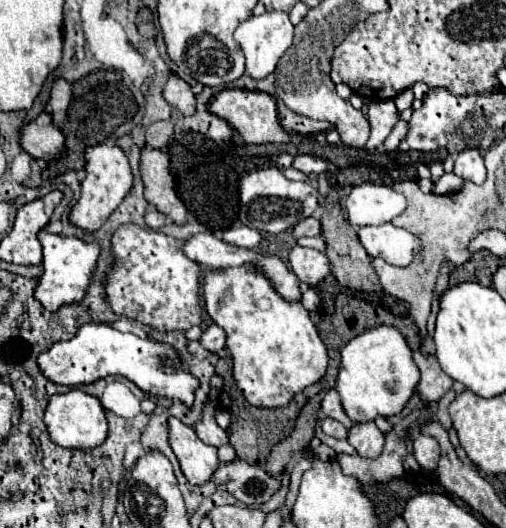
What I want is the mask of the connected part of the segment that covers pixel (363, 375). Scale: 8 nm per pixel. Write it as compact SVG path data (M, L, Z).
M377 326L361 332L341 350L336 389L347 416L355 422L373 422L377 416L399 414L419 382L419 368L403 334L393 326Z

